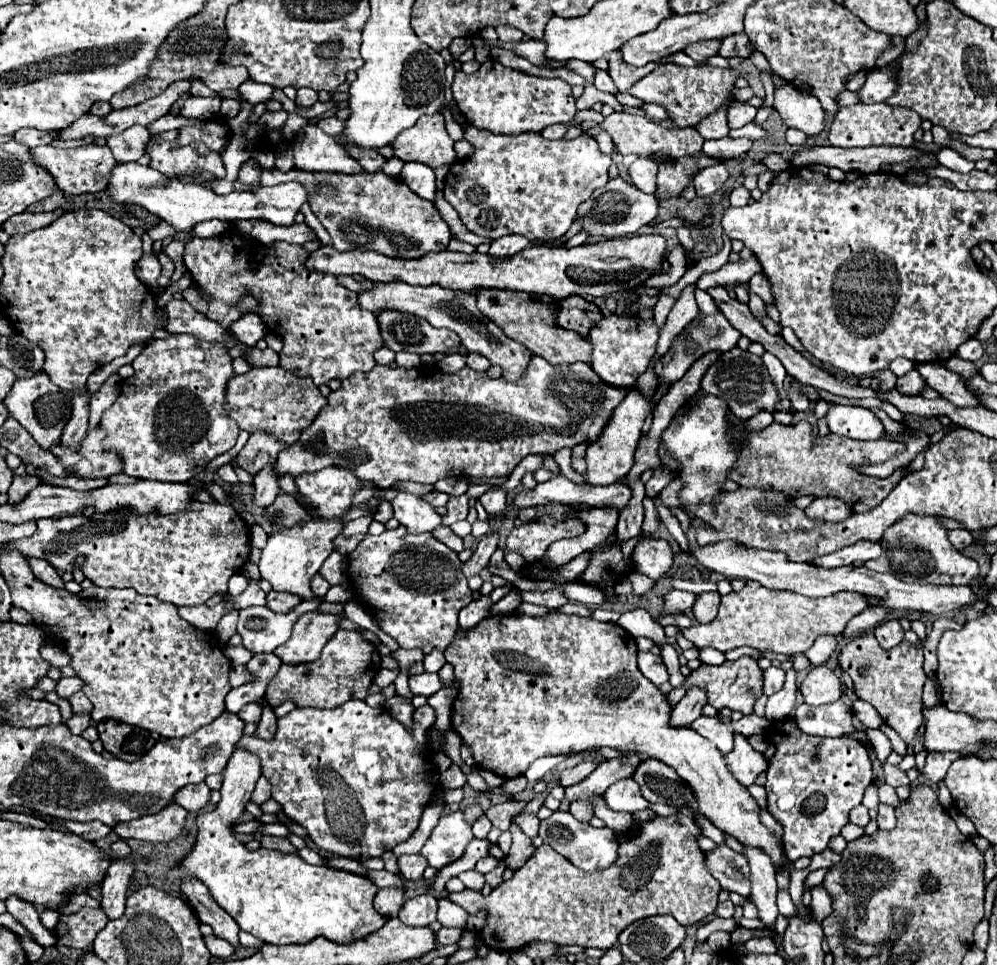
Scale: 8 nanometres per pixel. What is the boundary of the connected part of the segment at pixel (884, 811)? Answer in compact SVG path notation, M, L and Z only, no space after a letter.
M879 804L879 814L877 814L877 822L879 822L879 828L881 830L893 830L895 828L895 810L893 806L885 806L885 804Z

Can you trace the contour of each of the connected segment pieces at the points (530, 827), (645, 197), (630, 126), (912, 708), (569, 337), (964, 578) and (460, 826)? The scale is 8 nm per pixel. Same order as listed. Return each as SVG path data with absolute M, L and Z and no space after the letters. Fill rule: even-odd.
M517 814L513 820L515 820L515 824L521 828L523 834L527 834L529 838L535 838L535 836L537 836L539 818L537 818L535 814Z
M623 178L609 180L603 188L597 188L593 196L581 204L577 212L577 220L583 222L583 230L587 230L595 238L625 238L637 234L641 226L647 226L657 216L657 198L651 194L641 192L631 182Z
M613 112L611 116L605 118L603 124L591 128L587 134L589 136L597 136L599 130L605 130L611 134L615 148L619 150L619 154L627 156L627 154L637 154L637 156L651 156L651 154L667 154L665 158L669 160L677 160L681 156L695 156L703 150L703 138L695 128L665 128L645 116L637 116L637 114L627 114L627 112Z
M869 630L845 642L837 656L837 664L851 676L855 694L861 700L869 702L879 712L883 722L889 724L903 738L903 742L909 744L919 730L919 722L923 722L921 692L927 680L923 672L923 650L911 646L905 640L893 646L891 650L883 650L875 640L873 632Z
M489 288L477 294L477 308L491 322L495 322L505 336L521 342L535 356L541 356L555 366L573 362L591 364L591 350L593 350L591 340L577 332L565 332L563 328L557 328L557 324L553 324L553 304L557 304L557 300L553 300L551 296L529 296L527 292L513 292L513 290Z
M907 514L883 532L879 544L883 546L883 554L877 560L865 562L865 566L873 572L889 572L901 580L945 586L969 586L979 574L977 562L951 546L947 528L939 522L939 516Z
M461 810L451 812L447 816L441 816L437 828L431 832L421 854L429 860L429 866L433 866L435 870L441 870L445 864L459 860L473 838L475 836L463 812Z

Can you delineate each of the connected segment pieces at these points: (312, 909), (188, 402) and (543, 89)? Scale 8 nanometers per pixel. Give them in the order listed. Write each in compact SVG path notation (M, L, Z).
M235 748L223 776L217 810L197 818L197 842L181 866L169 870L169 882L179 884L183 874L197 876L241 930L267 944L307 944L317 936L337 944L353 944L389 920L373 908L373 898L379 888L365 876L327 866L311 866L297 854L265 848L249 852L233 836L231 826L233 820L241 818L245 804L251 800L251 792L261 778L261 760L249 750Z
M171 334L163 340L151 340L145 350L131 362L135 374L121 382L121 394L101 418L105 430L105 448L113 448L123 458L123 470L129 476L159 482L187 482L217 456L235 446L239 426L227 418L225 388L235 374L229 356L231 346L205 342L189 334Z
M497 60L481 64L475 74L457 72L453 82L453 98L469 124L507 136L541 132L553 124L571 124L577 114L571 86L565 80L535 78L525 72L505 68Z

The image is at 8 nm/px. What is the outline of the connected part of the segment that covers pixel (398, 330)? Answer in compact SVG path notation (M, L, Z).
M379 310L375 312L383 346L393 352L413 352L413 354L455 354L459 352L461 340L457 334L445 328L433 328L427 320L419 316L399 312L399 310Z

